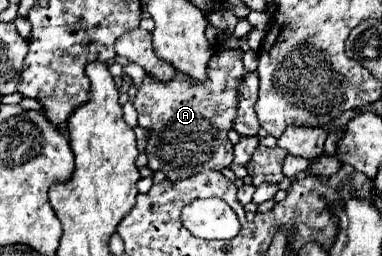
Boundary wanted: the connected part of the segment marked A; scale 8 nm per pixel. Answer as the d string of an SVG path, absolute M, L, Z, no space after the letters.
M217 46L207 74L207 80L197 82L177 72L171 84L155 84L151 76L145 76L133 100L139 114L139 126L151 130L145 150L149 168L163 172L171 182L203 170L223 170L233 162L233 144L229 142L227 132L237 118L239 84L247 74L243 68L243 50Z

